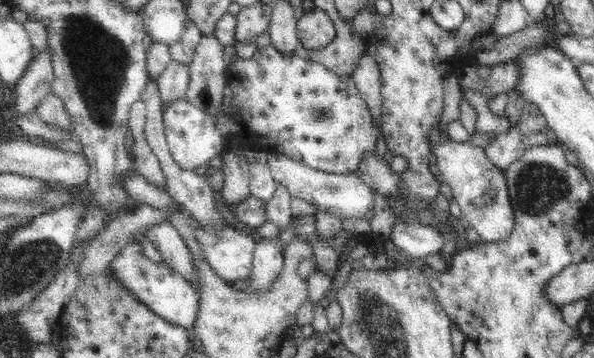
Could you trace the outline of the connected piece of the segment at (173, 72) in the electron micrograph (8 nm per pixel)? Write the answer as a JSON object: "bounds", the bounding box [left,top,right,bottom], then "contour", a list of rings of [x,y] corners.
{"bounds":[156,61,190,109],"contour":[[[171,61],[165,71],[157,78],[156,83],[159,87],[162,109],[175,103],[177,99],[186,97],[190,81],[189,68],[189,66]]]}

